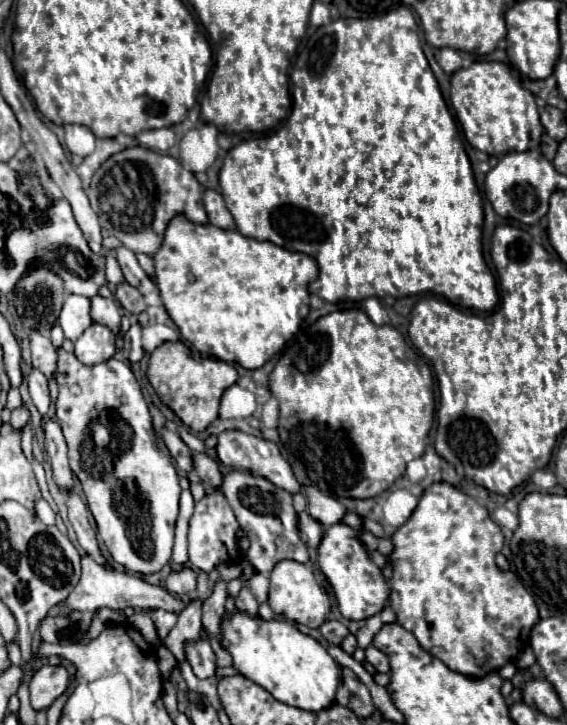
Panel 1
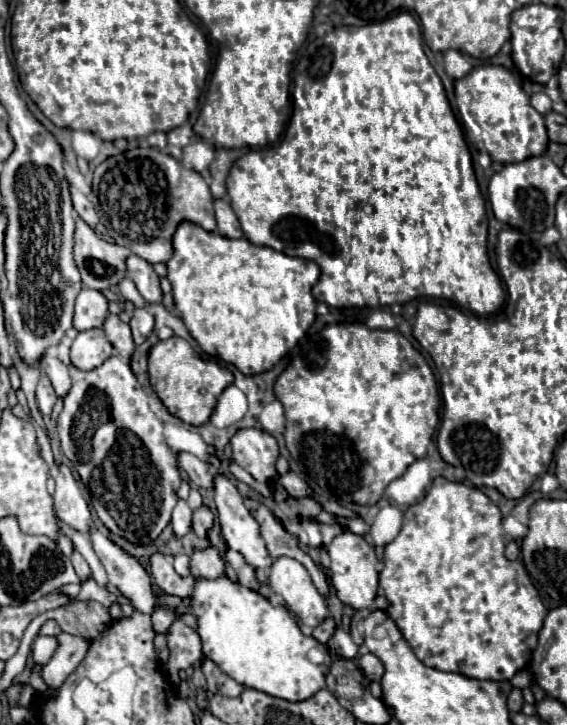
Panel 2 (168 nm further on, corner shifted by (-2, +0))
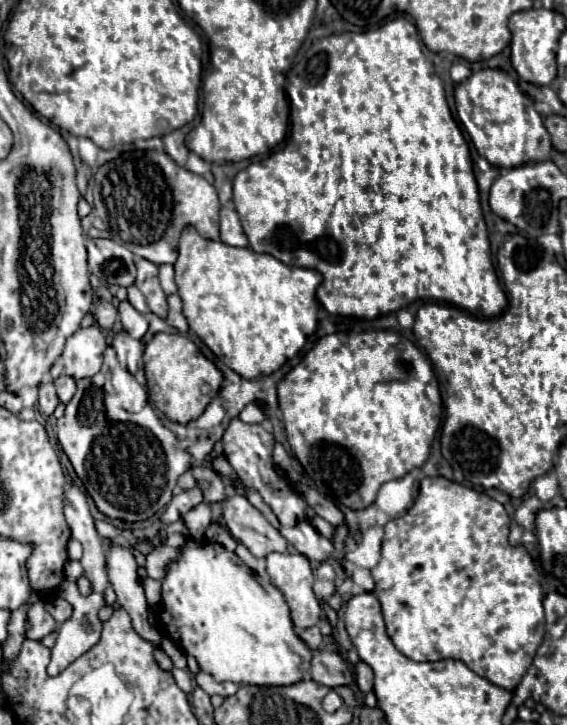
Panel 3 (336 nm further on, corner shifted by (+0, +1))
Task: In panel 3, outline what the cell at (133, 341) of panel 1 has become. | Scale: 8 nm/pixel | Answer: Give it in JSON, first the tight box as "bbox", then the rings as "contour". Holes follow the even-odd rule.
{"bbox":[119,302,149,340],"contour":[[[121,302],[121,304],[119,304],[119,318],[121,318],[121,322],[123,322],[123,328],[125,328],[133,338],[141,340],[141,338],[145,336],[147,328],[149,328],[147,318],[145,318],[141,312],[137,312],[129,302]]]}

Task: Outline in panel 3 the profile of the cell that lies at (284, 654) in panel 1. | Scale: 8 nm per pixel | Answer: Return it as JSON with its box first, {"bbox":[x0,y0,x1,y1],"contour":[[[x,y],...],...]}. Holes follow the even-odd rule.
{"bbox":[159,540,313,686],"contour":[[[187,540],[183,554],[171,566],[163,580],[163,608],[159,622],[163,630],[195,660],[203,672],[209,672],[219,682],[253,684],[253,686],[293,686],[311,670],[313,650],[295,634],[289,616],[289,606],[275,586],[265,586],[243,564],[235,552],[227,552],[219,544],[197,546]]]}

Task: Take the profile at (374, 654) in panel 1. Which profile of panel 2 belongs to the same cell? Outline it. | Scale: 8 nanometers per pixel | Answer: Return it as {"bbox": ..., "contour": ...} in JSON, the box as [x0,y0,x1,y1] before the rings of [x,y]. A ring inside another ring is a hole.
{"bbox":[359,653,385,681],"contour":[[[363,653],[361,659],[359,659],[359,665],[361,665],[361,669],[363,669],[363,673],[365,673],[365,677],[367,677],[369,681],[381,681],[385,669],[383,669],[381,661],[379,661],[375,655]]]}

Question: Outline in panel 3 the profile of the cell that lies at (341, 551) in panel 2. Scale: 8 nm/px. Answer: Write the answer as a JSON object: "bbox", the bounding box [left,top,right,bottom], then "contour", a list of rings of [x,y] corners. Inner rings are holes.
{"bbox":[311,516,335,540],"contour":[[[315,516],[315,518],[311,520],[311,524],[317,528],[317,532],[319,532],[319,534],[323,534],[323,536],[325,536],[325,538],[329,538],[329,540],[333,540],[333,536],[335,536],[335,528],[333,528],[329,522],[325,522],[323,518]]]}

